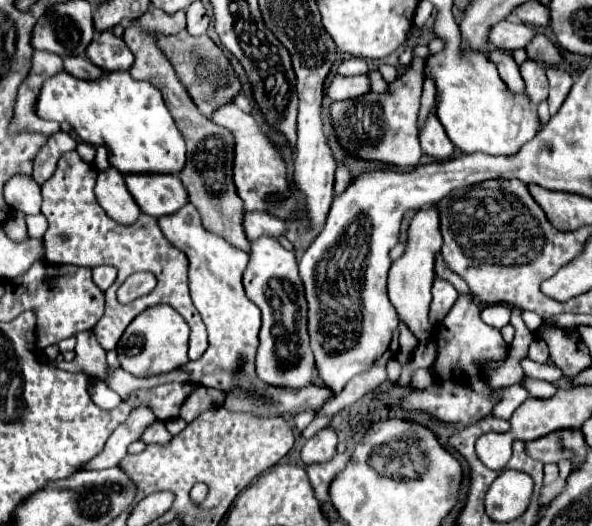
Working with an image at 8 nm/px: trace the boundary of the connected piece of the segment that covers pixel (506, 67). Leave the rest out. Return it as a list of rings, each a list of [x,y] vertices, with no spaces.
[[[489,52],[489,58],[493,58],[493,62],[497,64],[499,76],[507,84],[507,88],[511,92],[515,92],[515,94],[525,94],[525,82],[521,78],[519,66],[511,58],[511,54],[505,54],[505,52]]]

